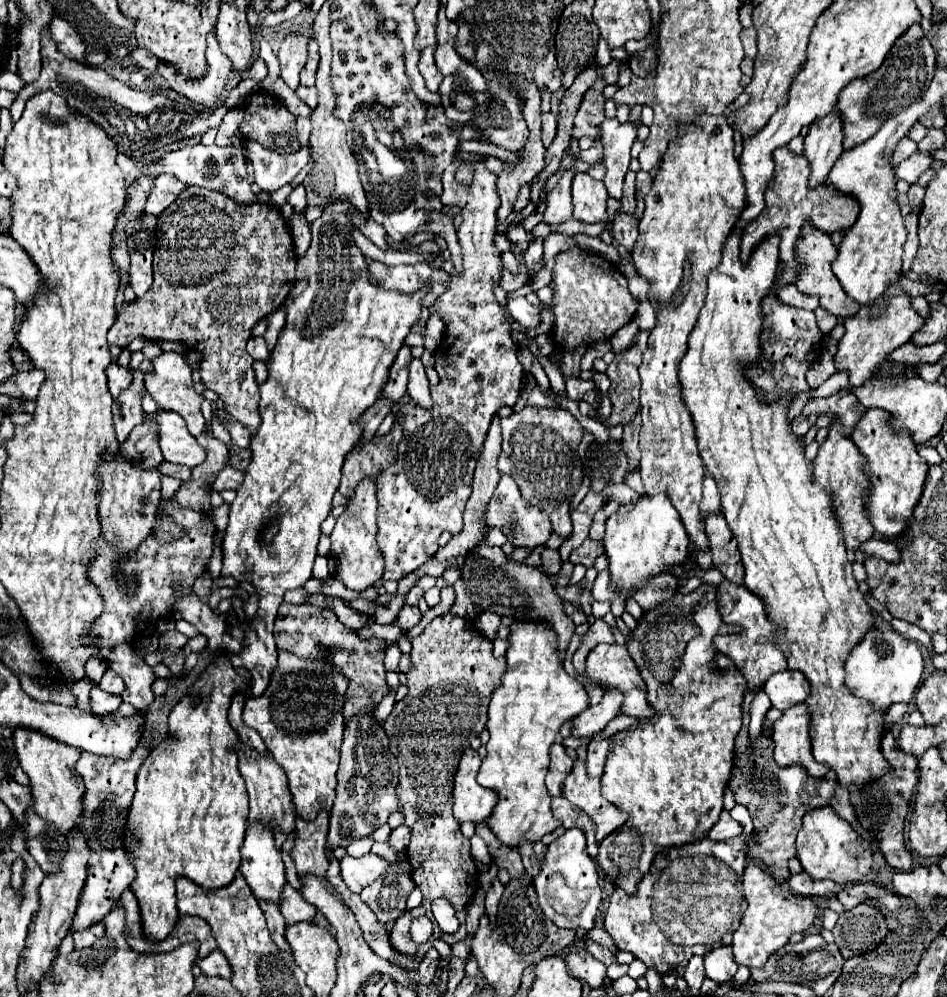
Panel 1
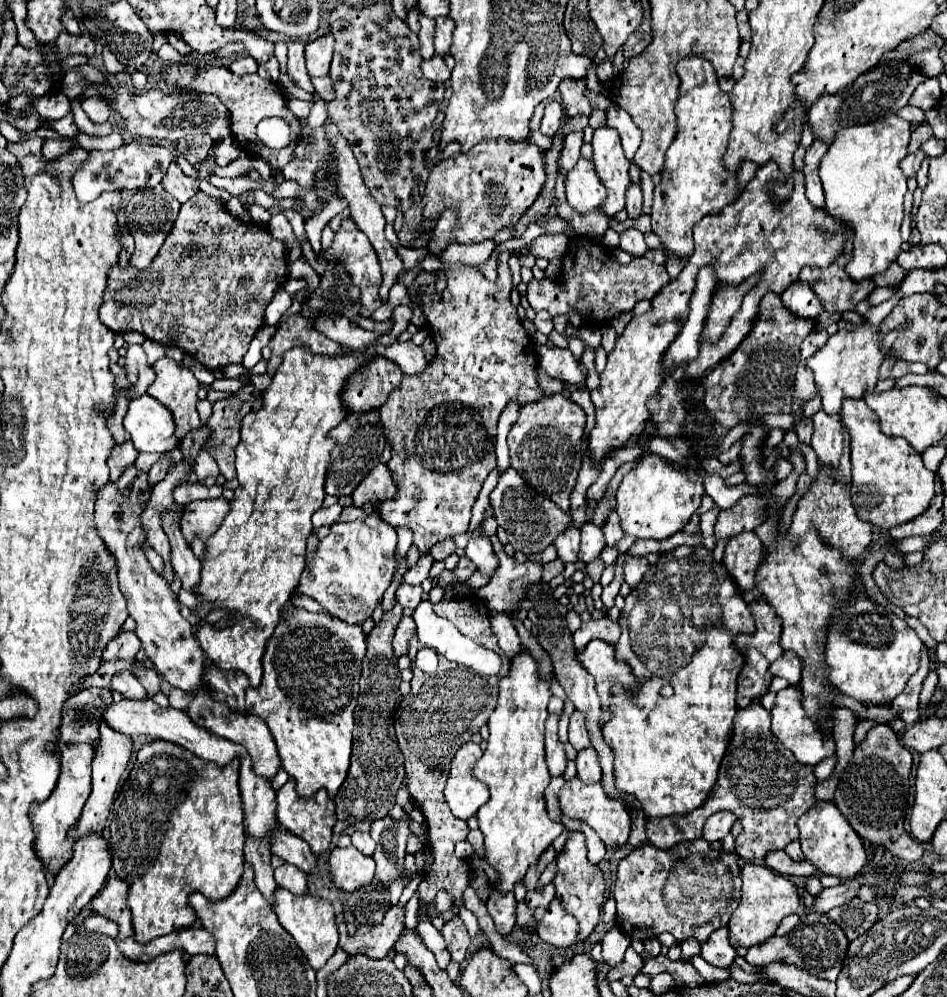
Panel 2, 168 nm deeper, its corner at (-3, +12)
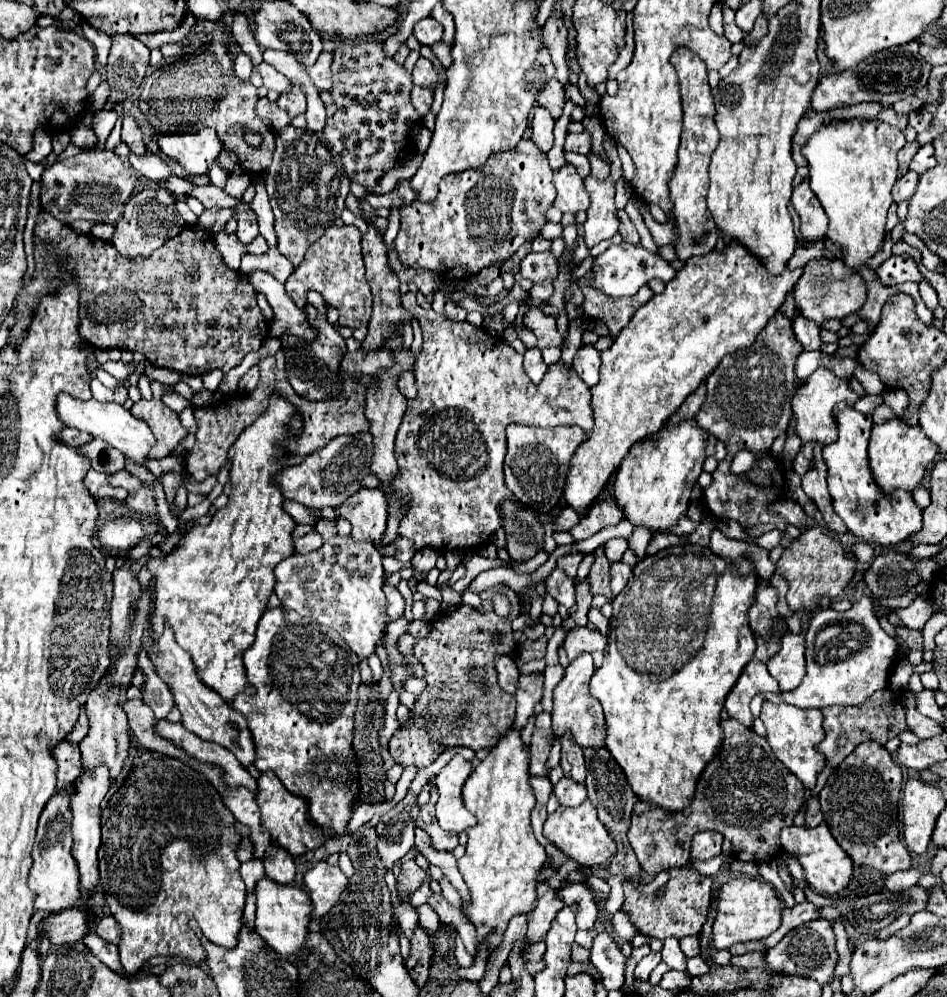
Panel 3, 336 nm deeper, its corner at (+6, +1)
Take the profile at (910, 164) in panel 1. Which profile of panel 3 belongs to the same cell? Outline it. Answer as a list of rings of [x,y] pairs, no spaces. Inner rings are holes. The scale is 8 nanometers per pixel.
[[[910,170],[908,174],[900,176],[900,178],[896,180],[896,184],[894,184],[894,190],[892,190],[894,202],[910,200],[912,194],[914,194],[914,190],[916,190],[916,182],[918,182],[918,172],[912,172],[912,170]]]

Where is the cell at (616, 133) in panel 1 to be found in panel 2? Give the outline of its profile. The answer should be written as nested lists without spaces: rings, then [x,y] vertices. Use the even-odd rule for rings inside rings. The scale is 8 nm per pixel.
[[[601,127],[593,137],[593,165],[607,189],[607,199],[599,205],[599,211],[613,219],[625,209],[625,191],[631,185],[629,161],[623,155],[621,139],[615,129]]]

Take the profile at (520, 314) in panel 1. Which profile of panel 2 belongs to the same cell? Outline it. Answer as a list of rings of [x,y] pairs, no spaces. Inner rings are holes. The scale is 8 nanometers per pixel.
[[[539,311],[535,315],[535,321],[533,323],[535,323],[537,331],[541,331],[543,335],[549,335],[553,331],[553,317],[547,311]]]

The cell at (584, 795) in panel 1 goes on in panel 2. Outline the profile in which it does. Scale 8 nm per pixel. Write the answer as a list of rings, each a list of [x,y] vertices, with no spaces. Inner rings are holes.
[[[577,777],[567,781],[563,787],[561,787],[561,793],[559,793],[559,801],[561,801],[561,811],[563,815],[571,817],[571,819],[579,819],[579,821],[585,821],[599,837],[601,841],[615,849],[615,847],[623,847],[627,843],[627,837],[629,837],[629,831],[631,831],[631,817],[625,809],[623,803],[619,801],[613,801],[613,799],[607,799],[601,783],[595,783],[595,785],[585,785],[583,781],[579,781]]]

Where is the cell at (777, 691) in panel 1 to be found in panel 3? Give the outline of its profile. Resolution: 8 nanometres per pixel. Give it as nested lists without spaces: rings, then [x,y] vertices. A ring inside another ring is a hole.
[[[786,632],[782,636],[782,648],[768,660],[768,672],[778,680],[782,692],[794,690],[802,682],[806,672],[802,634]]]

